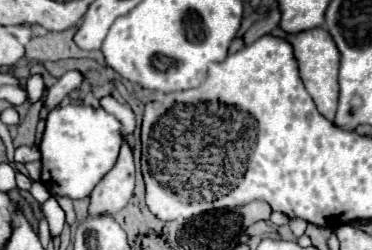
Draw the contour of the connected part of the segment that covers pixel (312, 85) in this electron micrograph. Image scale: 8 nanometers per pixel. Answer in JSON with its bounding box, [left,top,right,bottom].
[272,28,340,120]

